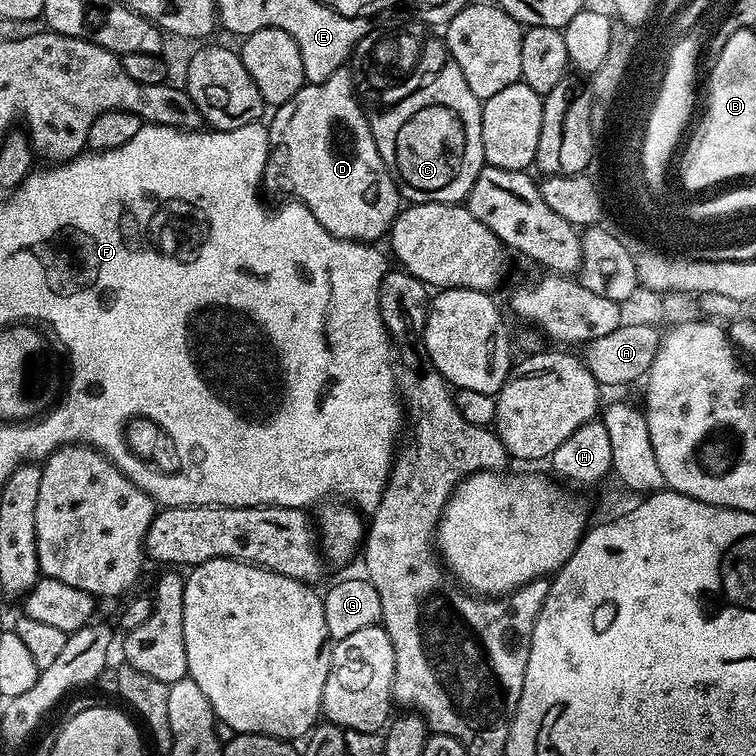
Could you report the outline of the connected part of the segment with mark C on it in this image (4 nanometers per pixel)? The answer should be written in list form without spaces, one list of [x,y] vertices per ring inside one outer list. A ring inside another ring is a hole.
[[[452,60],[444,64],[444,72],[436,72],[436,80],[432,80],[424,92],[416,92],[412,100],[404,100],[400,108],[392,107],[388,116],[380,116],[380,120],[376,120],[372,137],[378,146],[378,154],[382,154],[382,162],[387,166],[401,197],[408,204],[464,204],[467,201],[478,174],[486,167],[481,107],[482,102],[474,90],[466,86],[466,78],[462,78],[458,62]]]

